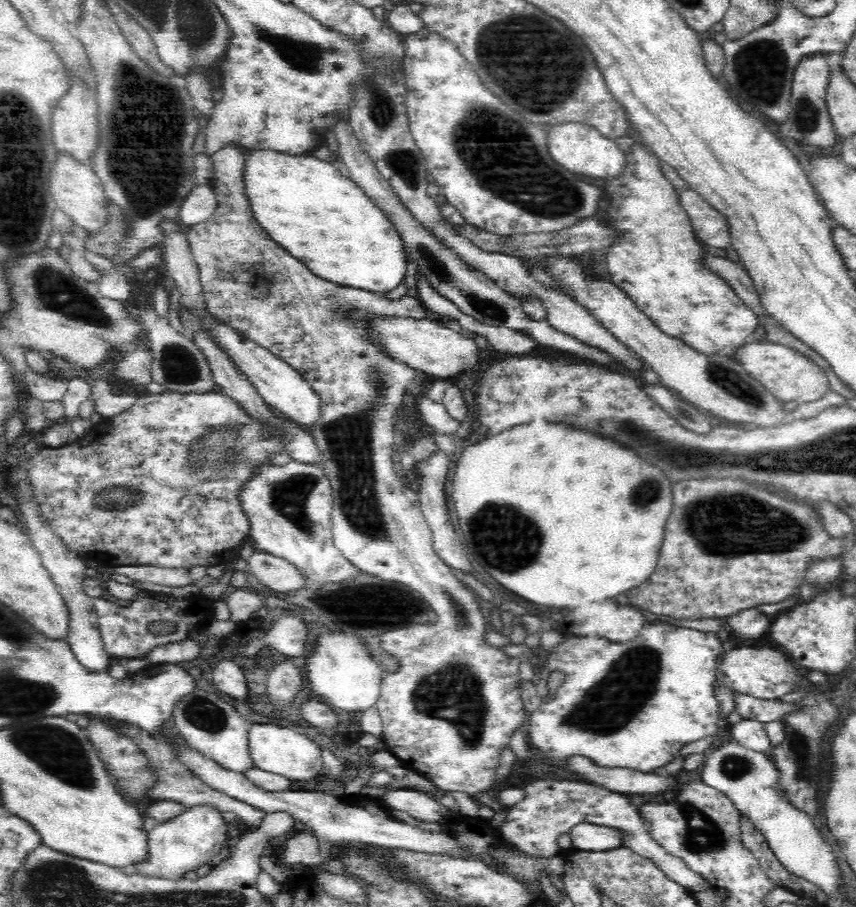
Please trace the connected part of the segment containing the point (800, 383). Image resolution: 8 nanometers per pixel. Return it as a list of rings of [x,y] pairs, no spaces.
[[[750,340],[739,348],[732,349],[729,353],[752,378],[758,380],[780,401],[812,402],[830,392],[830,382],[825,371],[789,346],[768,340]]]

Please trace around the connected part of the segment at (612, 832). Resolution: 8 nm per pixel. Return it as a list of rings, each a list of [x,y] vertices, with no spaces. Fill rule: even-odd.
[[[583,822],[573,826],[568,834],[578,852],[597,853],[625,847],[625,832],[612,827]]]

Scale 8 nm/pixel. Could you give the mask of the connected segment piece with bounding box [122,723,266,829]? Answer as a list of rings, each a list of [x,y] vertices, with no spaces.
[[[134,723],[124,724],[122,730],[124,730],[124,735],[128,735],[140,747],[140,750],[146,753],[148,767],[158,775],[156,786],[150,790],[150,794],[152,794],[150,800],[170,800],[178,802],[188,809],[193,806],[200,806],[200,804],[209,804],[210,806],[216,806],[223,814],[237,817],[241,822],[250,824],[252,829],[255,829],[264,820],[266,813],[262,812],[262,810],[256,809],[252,805],[248,805],[237,798],[231,797],[229,794],[214,790],[213,787],[208,786],[200,775],[194,773],[181,760],[176,758],[176,748],[174,748],[174,754],[172,754],[170,744],[160,740],[158,736],[154,736],[155,732],[148,734],[148,730],[144,730]]]

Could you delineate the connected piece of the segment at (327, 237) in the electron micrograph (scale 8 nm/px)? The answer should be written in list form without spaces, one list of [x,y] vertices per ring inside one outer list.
[[[272,152],[246,157],[243,181],[253,217],[272,240],[284,246],[312,273],[342,286],[378,293],[390,291],[404,282],[410,264],[402,237],[386,212],[348,178],[341,166],[316,157],[291,157]]]

